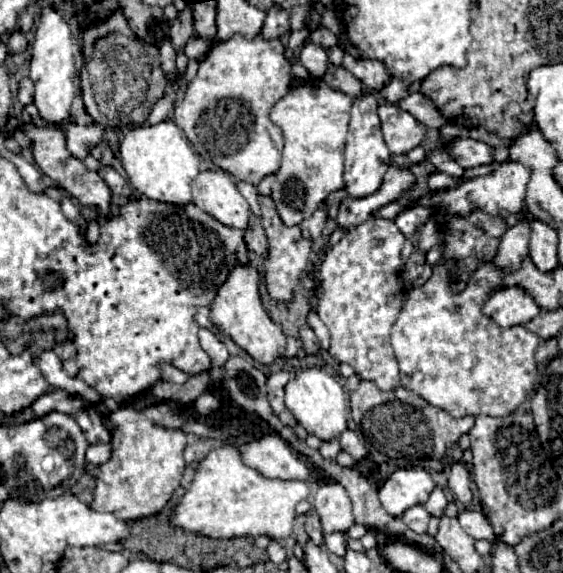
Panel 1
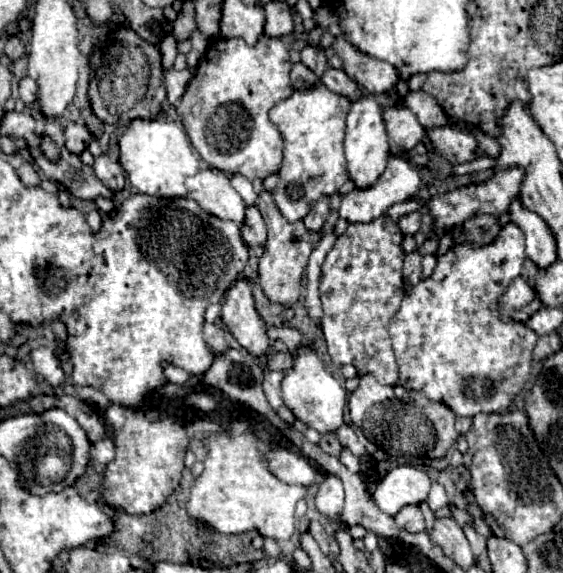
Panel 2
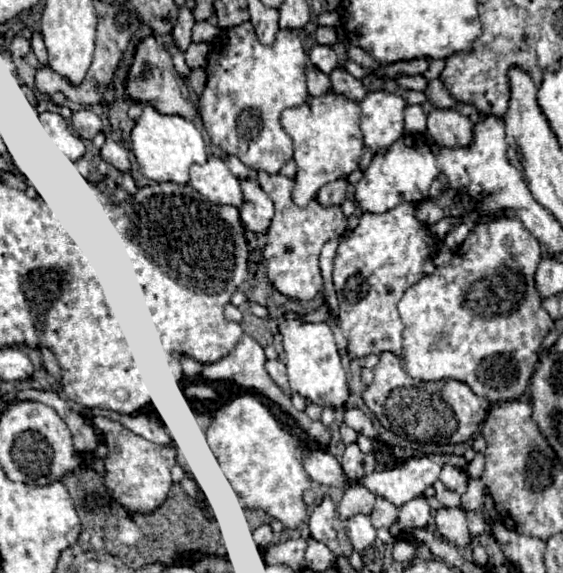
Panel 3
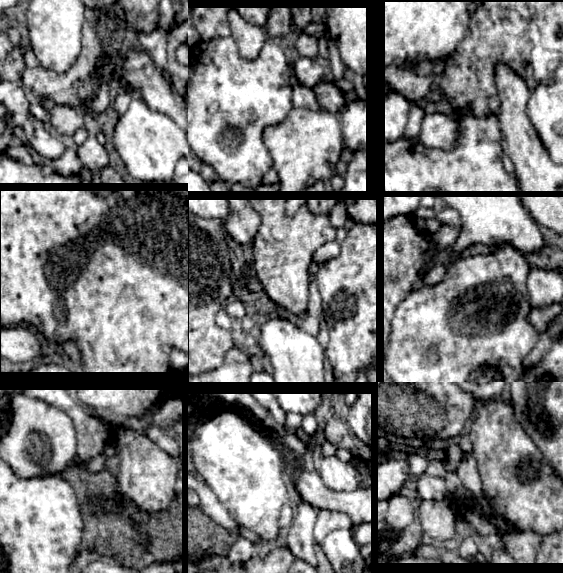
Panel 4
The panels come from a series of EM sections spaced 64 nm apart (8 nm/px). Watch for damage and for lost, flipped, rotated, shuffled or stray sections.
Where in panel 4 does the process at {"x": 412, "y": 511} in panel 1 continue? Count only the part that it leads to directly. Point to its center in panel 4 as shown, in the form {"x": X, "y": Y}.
{"x": 401, "y": 514}

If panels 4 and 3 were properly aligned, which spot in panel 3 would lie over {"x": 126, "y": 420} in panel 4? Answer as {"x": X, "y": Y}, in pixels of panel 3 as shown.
{"x": 120, "y": 419}

